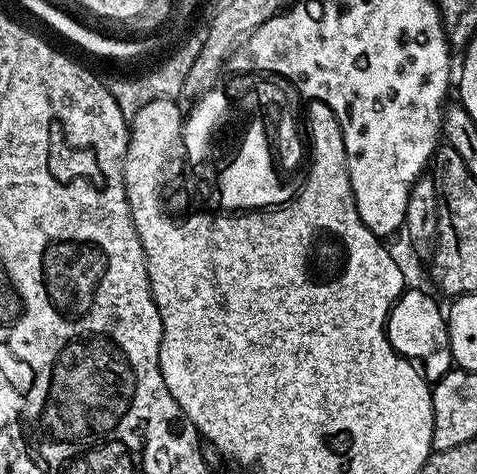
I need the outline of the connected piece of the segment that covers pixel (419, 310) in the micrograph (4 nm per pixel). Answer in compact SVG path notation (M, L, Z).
M412 288L402 292L393 304L393 309L389 311L389 341L400 356L407 357L420 367L426 380L436 382L442 380L454 367L447 316L443 308L440 308L427 293Z

